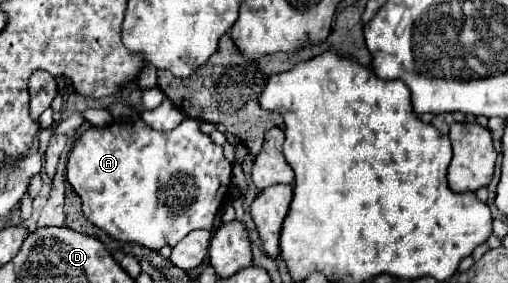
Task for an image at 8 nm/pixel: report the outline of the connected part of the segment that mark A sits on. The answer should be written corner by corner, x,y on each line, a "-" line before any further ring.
185,117
181,121
179,127
171,129
171,131
155,131
151,129
143,119
139,121
133,121
133,123
111,123
111,125
105,125
105,127
89,127
77,141
77,145
73,147
73,151
69,153
69,159
67,159
67,181
71,183
71,187
75,189
75,193
81,197
81,205
83,205
83,213
85,213
85,219
93,225
97,225
99,229
107,231
113,239
117,241
127,241
127,243
137,243
137,245
143,245
147,249
153,249
153,251
159,251
163,245
167,247
175,247
187,233
195,231
195,229
207,229
211,231
213,229
213,223
215,223
215,217
217,217
217,209
219,205
223,203
225,199
225,193
231,185
231,163
225,159
223,155
223,147
221,145
215,145
209,135
201,133
199,131
199,123
197,119
191,119
191,117

